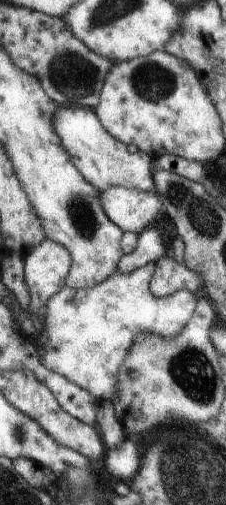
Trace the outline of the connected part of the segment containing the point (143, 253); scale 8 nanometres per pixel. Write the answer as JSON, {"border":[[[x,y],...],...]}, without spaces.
{"border":[[[150,227],[141,234],[139,249],[130,253],[118,265],[118,273],[130,274],[152,263],[159,263],[166,255],[166,240],[161,230]]]}

